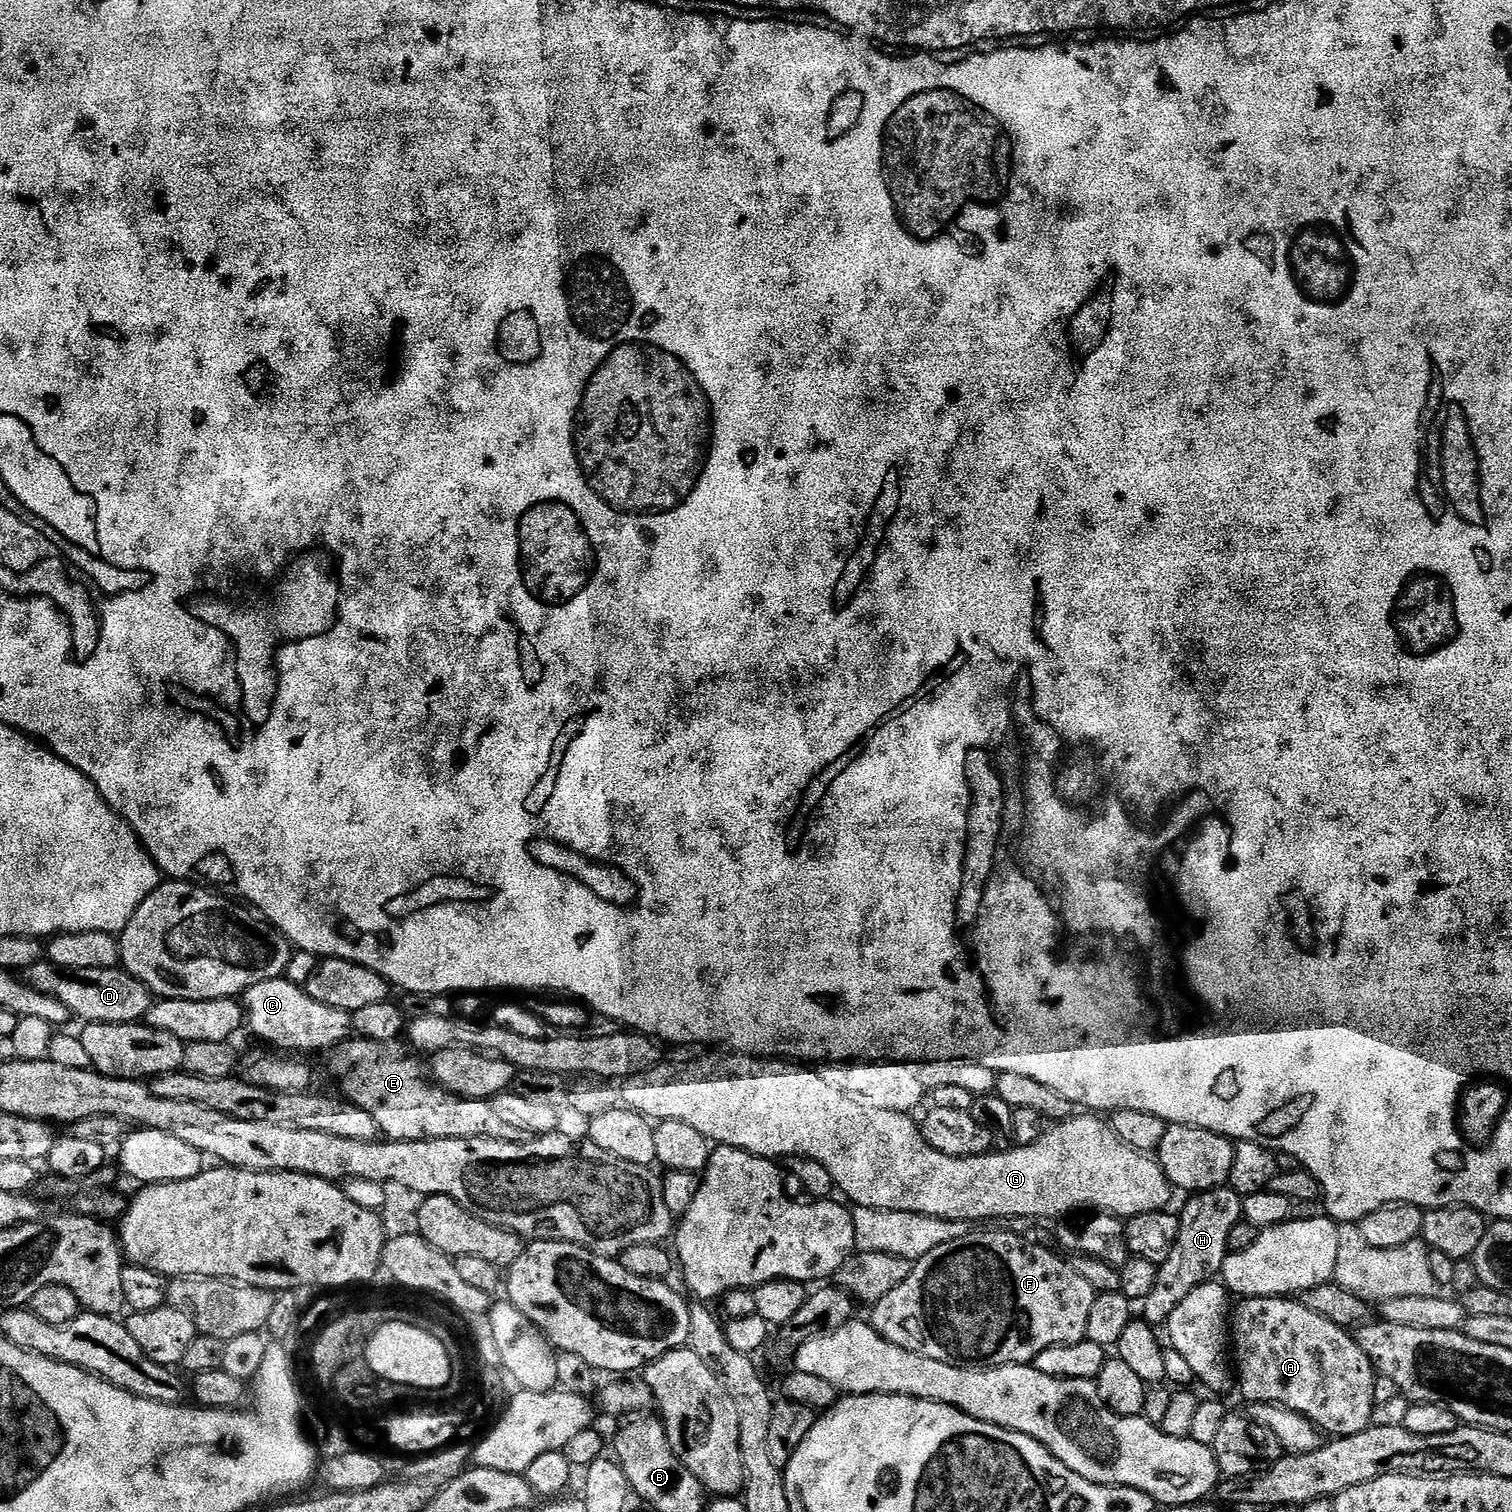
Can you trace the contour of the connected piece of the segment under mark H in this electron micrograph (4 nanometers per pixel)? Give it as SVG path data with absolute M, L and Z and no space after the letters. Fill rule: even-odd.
M1227 1186L1195 1193L1189 1200L1179 1213L1178 1240L1166 1262L1159 1265L1158 1282L1142 1302L1143 1319L1153 1326L1165 1325L1187 1294L1198 1285L1209 1283L1221 1271L1229 1253L1230 1229L1243 1217L1243 1197Z

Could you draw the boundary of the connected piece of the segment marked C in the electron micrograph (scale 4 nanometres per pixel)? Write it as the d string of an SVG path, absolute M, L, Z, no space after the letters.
M286 978L258 982L249 992L245 992L242 1003L246 1013L247 1031L252 1031L260 1040L285 1048L285 1053L321 1052L327 1053L343 1040L353 1035L352 1013L314 1002L307 987L290 982Z

